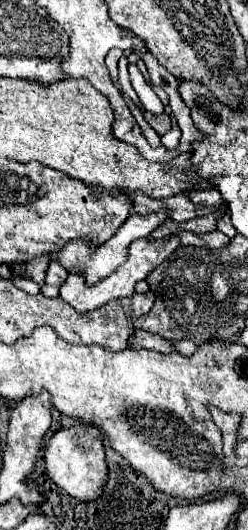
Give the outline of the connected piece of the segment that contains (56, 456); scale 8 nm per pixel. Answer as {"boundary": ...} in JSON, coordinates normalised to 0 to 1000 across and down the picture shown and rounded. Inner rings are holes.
{"boundary":[[[315,802],[282,809],[242,809],[185,843],[185,885],[210,908],[274,934],[315,942],[323,949],[387,945],[427,915],[435,881],[419,874],[419,840],[403,828],[403,813],[379,802]]]}

